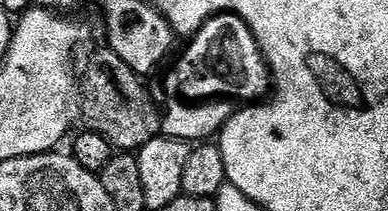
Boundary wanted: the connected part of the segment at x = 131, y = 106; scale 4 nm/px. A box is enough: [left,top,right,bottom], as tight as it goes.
[80,47,156,151]

